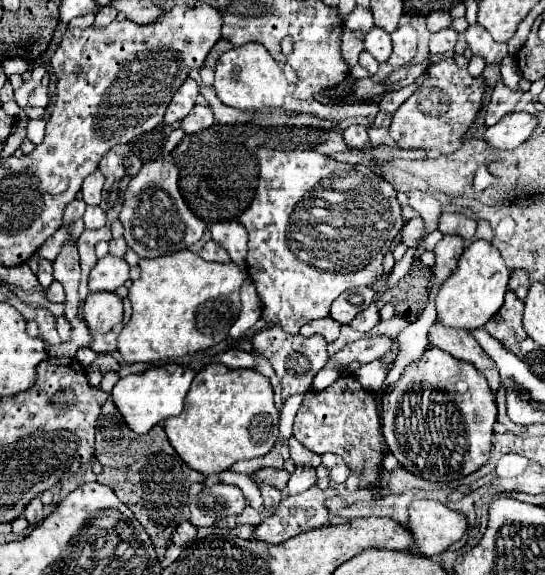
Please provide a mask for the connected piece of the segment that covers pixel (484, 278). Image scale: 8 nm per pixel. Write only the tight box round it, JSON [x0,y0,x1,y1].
[435,240,511,330]

